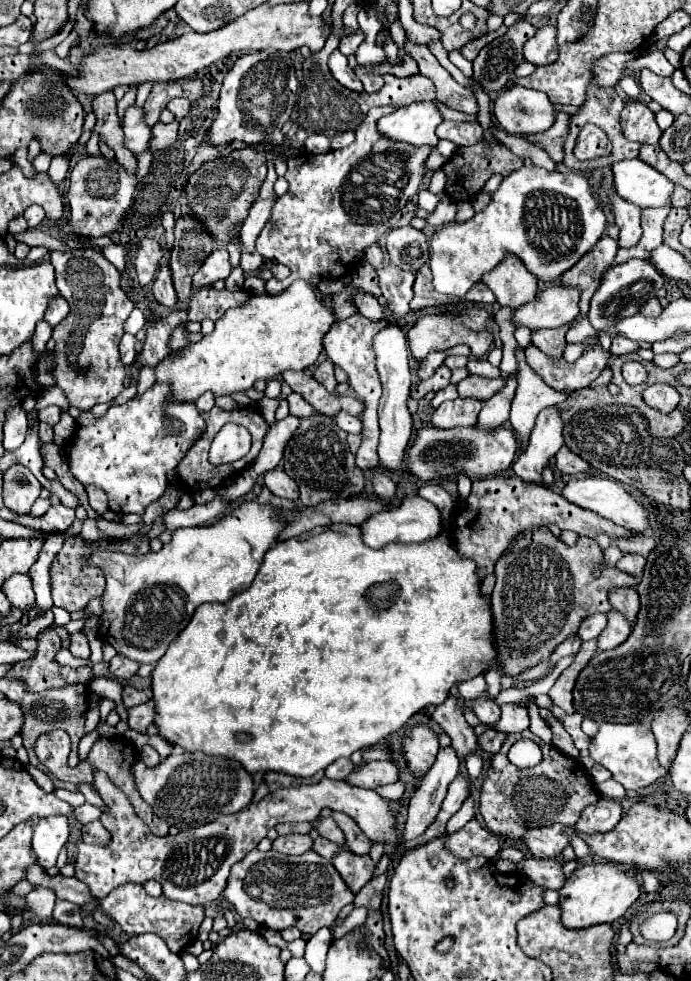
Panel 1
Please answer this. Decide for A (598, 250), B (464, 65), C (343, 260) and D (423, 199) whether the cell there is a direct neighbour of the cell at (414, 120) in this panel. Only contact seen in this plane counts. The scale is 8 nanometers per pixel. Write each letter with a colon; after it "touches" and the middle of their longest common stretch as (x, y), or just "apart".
A: apart
B: apart
C: touches (397, 141)
D: apart

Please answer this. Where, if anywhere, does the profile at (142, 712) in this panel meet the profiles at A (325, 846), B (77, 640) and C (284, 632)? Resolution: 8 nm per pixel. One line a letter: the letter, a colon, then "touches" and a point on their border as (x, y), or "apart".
A: apart
B: apart
C: touches (153, 710)

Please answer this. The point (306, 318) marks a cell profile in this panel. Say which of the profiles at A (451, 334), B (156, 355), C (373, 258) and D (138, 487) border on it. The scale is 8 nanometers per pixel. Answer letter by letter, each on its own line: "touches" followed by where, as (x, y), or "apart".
A: apart
B: touches (161, 359)
C: apart
D: touches (169, 393)

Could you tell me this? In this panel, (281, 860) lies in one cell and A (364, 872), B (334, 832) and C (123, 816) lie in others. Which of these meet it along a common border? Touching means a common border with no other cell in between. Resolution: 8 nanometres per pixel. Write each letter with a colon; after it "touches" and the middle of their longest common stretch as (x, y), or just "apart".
A: touches (341, 877)
B: apart
C: touches (231, 868)

